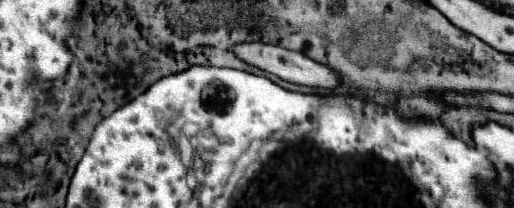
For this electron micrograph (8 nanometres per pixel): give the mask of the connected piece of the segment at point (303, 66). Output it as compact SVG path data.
M262 41L258 43L240 43L234 47L234 53L244 59L246 63L254 65L254 67L260 67L268 73L274 73L278 75L280 79L284 81L290 81L290 83L298 83L298 85L308 85L308 87L322 87L322 89L336 89L340 83L342 83L342 75L324 65L324 63L318 63L318 61L312 61L310 57L306 57L304 53L296 53L296 51L288 51L284 47L274 47L274 45L266 45Z

